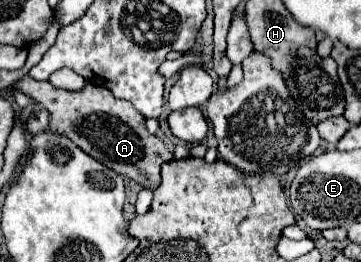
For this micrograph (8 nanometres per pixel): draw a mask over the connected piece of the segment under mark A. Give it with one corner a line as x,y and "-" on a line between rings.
28,75
20,79
18,89
44,105
44,109
50,113
52,133
68,137
84,153
118,175
134,179
146,189
156,189
160,185
160,165
170,161
172,153
158,137
148,133
146,119
134,109
130,101
114,97
110,89
100,85
86,83
80,91
68,91
52,87
48,81
36,81

